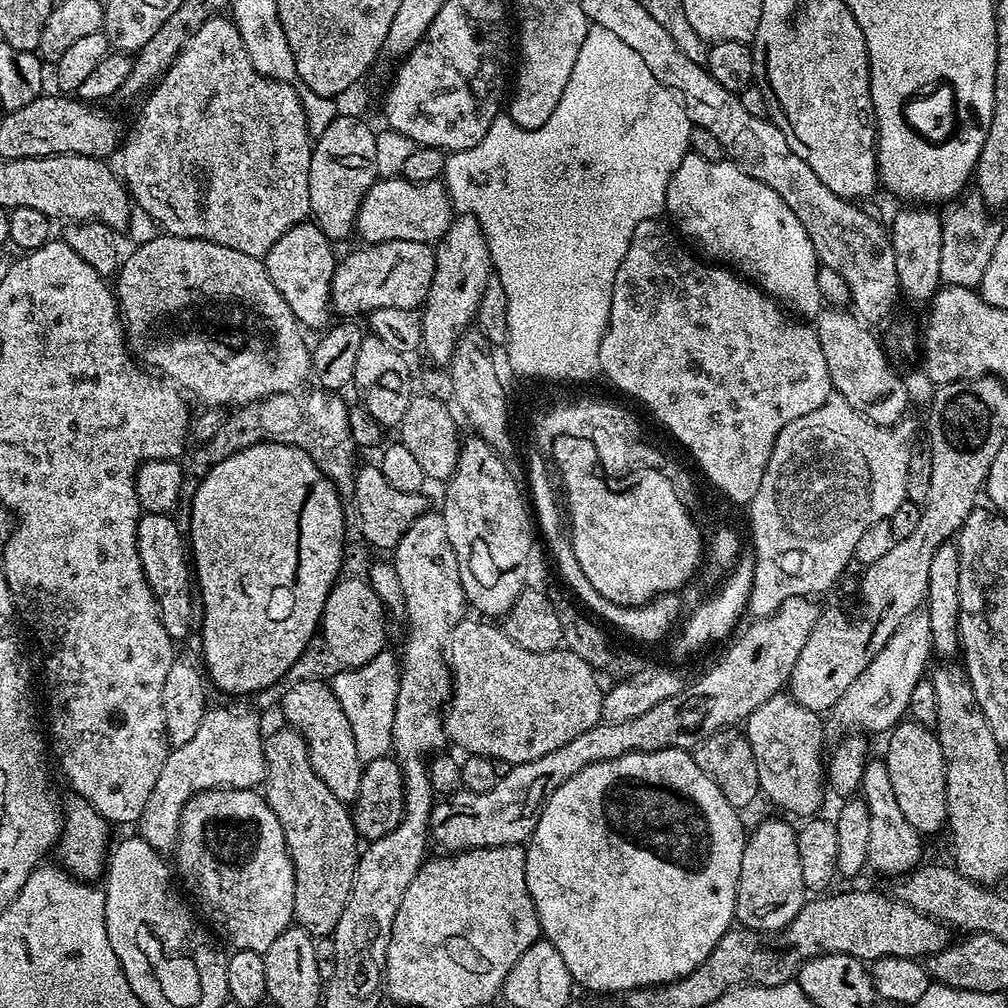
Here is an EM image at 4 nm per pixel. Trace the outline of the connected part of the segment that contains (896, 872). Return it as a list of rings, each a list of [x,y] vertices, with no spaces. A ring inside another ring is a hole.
[[[869,759],[864,768],[862,799],[870,814],[870,846],[868,847],[868,864],[888,876],[903,877],[921,863],[920,855],[924,848],[920,845],[921,833],[906,822],[906,814],[898,807],[898,797],[894,795],[894,782],[890,782],[890,770],[883,759]]]

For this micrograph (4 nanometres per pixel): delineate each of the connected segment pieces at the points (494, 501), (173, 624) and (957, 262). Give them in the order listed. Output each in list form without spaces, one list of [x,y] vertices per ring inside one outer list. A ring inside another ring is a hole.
[[[472,434],[460,445],[460,461],[454,470],[454,474],[446,481],[448,488],[444,492],[444,508],[442,507],[442,515],[444,518],[444,525],[446,526],[446,538],[450,538],[450,546],[454,546],[454,554],[458,558],[458,574],[462,582],[462,590],[464,591],[464,599],[469,605],[472,604],[481,612],[479,615],[484,618],[502,618],[514,606],[514,602],[520,596],[521,592],[526,587],[526,581],[529,579],[530,573],[528,571],[528,557],[533,555],[534,548],[532,548],[532,528],[534,532],[534,520],[528,517],[528,508],[524,505],[524,496],[520,493],[520,488],[516,485],[516,480],[512,477],[512,472],[507,468],[505,461],[500,455],[493,450],[492,447],[483,440],[482,437]]]
[[[144,512],[138,522],[138,554],[146,583],[156,599],[162,626],[173,642],[184,640],[192,632],[192,600],[194,604],[194,572],[186,551],[186,536],[178,530],[169,513]]]
[[[970,192],[963,195],[952,207],[952,212],[943,217],[942,255],[939,262],[940,279],[945,285],[961,285],[963,288],[977,287],[989,265],[990,257],[1001,237],[1003,223],[990,220],[989,209],[979,193]]]

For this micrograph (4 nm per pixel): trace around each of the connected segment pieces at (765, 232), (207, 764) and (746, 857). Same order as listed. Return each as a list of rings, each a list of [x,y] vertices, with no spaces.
[[[689,151],[672,172],[664,203],[667,215],[670,214],[676,219],[675,227],[681,233],[684,231],[705,252],[703,253],[705,257],[713,256],[708,258],[723,262],[737,273],[751,278],[785,309],[793,308],[797,312],[795,313],[797,317],[816,318],[824,311],[826,303],[819,293],[818,261],[814,242],[810,242],[810,234],[806,234],[802,222],[794,218],[794,210],[790,210],[790,206],[786,206],[786,202],[782,202],[782,198],[778,198],[778,194],[770,190],[770,186],[746,174],[739,164],[728,158],[707,160],[697,152]]]
[[[244,702],[232,703],[236,704],[229,708],[209,707],[194,739],[169,751],[162,774],[158,774],[158,782],[154,782],[154,790],[138,821],[138,835],[161,854],[175,849],[176,834],[180,831],[180,811],[190,797],[213,786],[255,789],[263,785],[266,775],[265,733],[260,733],[260,720],[254,709],[247,708]]]
[[[764,820],[753,832],[751,829],[747,833],[742,850],[742,870],[738,874],[736,920],[752,932],[783,932],[806,902],[796,833],[797,829],[784,820]]]

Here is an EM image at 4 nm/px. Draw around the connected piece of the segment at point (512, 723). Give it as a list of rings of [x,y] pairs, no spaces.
[[[461,620],[450,637],[452,694],[446,705],[444,730],[451,743],[453,740],[458,747],[465,748],[465,753],[487,756],[501,765],[511,766],[534,762],[534,758],[542,758],[542,754],[566,746],[570,738],[578,738],[578,734],[586,734],[586,730],[601,723],[605,689],[600,688],[597,669],[567,650],[546,654],[522,650],[522,646],[515,644],[497,625],[496,628],[492,625],[495,623],[476,620]]]

